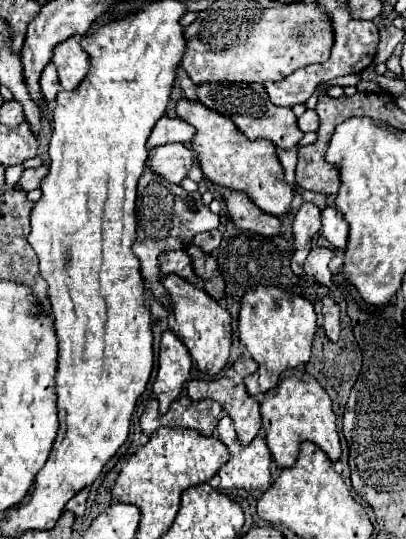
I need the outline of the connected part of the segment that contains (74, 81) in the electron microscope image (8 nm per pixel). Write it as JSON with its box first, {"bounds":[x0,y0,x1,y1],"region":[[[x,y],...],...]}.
{"bounds":[52,38,90,92],"region":[[[70,38],[58,44],[54,50],[52,62],[58,68],[62,88],[70,92],[80,86],[80,82],[86,78],[90,68],[90,56],[84,52],[84,48],[76,38]]]}

